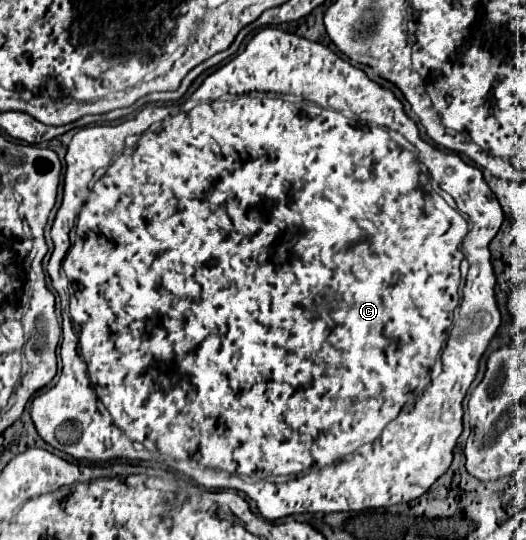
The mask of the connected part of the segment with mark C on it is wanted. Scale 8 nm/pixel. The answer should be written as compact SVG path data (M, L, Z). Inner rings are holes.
M267 26L267 28L263 28L263 30L259 30L259 32L257 32L257 34L255 34L255 36L253 36L253 38L251 38L251 42L249 42L249 44L247 44L247 46L245 46L245 50L243 50L243 52L241 52L241 54L237 54L237 56L235 56L235 58L233 58L233 60L229 60L229 62L227 62L227 64L223 64L223 66L221 66L221 68L217 68L217 70L215 70L215 72L213 72L213 74L209 74L209 76L207 76L207 78L205 78L205 80L203 80L203 84L201 84L201 86L199 86L199 88L197 88L197 90L195 90L195 92L193 92L193 94L192 94L192 95L191 95L191 96L189 96L189 97L188 97L188 98L186 98L186 99L184 99L184 100L183 100L183 101L181 101L181 102L180 102L180 103L179 103L179 104L175 104L175 105L172 105L172 106L176 106L176 107L177 107L177 108L175 108L175 107L174 107L174 108L173 108L173 110L171 110L171 106L169 106L169 105L167 105L167 106L159 106L159 108L151 108L151 106L147 106L147 108L143 108L143 110L141 110L141 112L139 112L139 114L137 114L137 116L135 116L135 118L131 118L131 120L125 120L125 122L121 122L121 124L117 124L117 126L111 126L111 124L109 124L109 126L85 126L85 128L83 128L83 130L79 130L79 132L77 132L77 134L75 134L75 136L73 136L73 140L71 140L71 142L69 142L69 150L67 150L67 156L65 156L65 160L67 160L67 172L65 172L65 192L63 192L63 204L61 204L61 208L59 208L59 210L57 210L57 216L55 216L55 220L53 220L53 226L51 226L51 240L53 240L53 246L55 246L55 248L53 248L53 254L51 254L51 258L49 258L49 264L47 264L47 274L49 274L49 276L51 276L51 284L53 284L53 288L55 288L55 290L57 290L57 292L59 292L59 296L61 296L61 302L63 302L63 308L65 308L65 306L67 306L67 278L69 278L69 294L71 294L71 319L69 319L69 318L68 318L68 317L67 317L67 316L68 316L68 313L67 313L67 312L62 312L62 314L65 314L65 315L62 315L62 316L63 316L63 322L62 322L62 342L61 342L61 364L63 364L63 368L61 368L61 376L59 376L59 382L57 382L57 384L55 384L55 386L53 386L53 388L49 388L49 390L45 390L45 392L43 392L43 394L39 394L39 396L37 396L37 398L35 398L35 400L33 400L33 404L31 404L31 418L33 418L33 422L35 422L35 428L37 428L37 432L39 432L39 436L41 436L41 438L43 438L43 440L45 440L45 442L47 442L47 444L51 444L51 446L53 446L53 448L57 448L57 450L61 450L61 452L65 452L65 454L69 454L69 456L73 456L73 458L75 458L75 460L87 460L87 462L113 462L113 460L139 460L139 461L140 461L140 460L141 460L141 461L152 461L152 460L163 460L163 462L167 462L167 457L168 457L168 458L171 458L171 468L175 468L175 470L177 470L177 471L179 471L179 472L180 472L180 473L183 473L183 474L185 474L185 475L186 475L186 476L188 476L188 477L189 477L189 478L193 478L193 481L194 481L194 482L195 482L195 483L197 483L197 484L198 484L198 485L201 485L201 486L203 486L203 487L205 487L205 488L206 488L206 489L212 489L212 490L216 490L216 489L218 489L218 488L219 488L219 489L230 489L230 488L233 488L233 489L236 489L236 490L241 490L241 492L245 492L245 494L247 494L247 496L249 496L249 498L251 498L251 500L255 500L255 504L257 504L257 508L259 508L259 512L261 512L261 516L263 516L263 518L267 518L267 520L277 520L277 518L283 518L283 516L289 516L289 514L299 514L299 512L351 512L351 510L355 510L355 512L359 512L359 510L365 510L365 508L381 508L381 506L393 506L393 504L399 504L399 502L411 502L411 500L415 500L415 498L419 498L419 496L421 496L421 494L423 494L423 492L425 492L425 490L427 490L427 488L429 488L429 486L431 486L431 484L433 484L433 482L435 482L435 480L437 480L437 478L439 478L439 476L441 476L441 474L443 474L443 472L445 472L445 470L447 470L447 468L449 468L449 466L451 466L451 462L453 462L453 448L455 448L455 446L457 446L457 440L459 440L459 436L461 436L461 432L463 432L463 422L461 422L461 418L463 418L463 408L461 408L461 402L463 402L463 398L465 398L465 394L467 394L467 388L469 388L469 386L471 386L471 382L473 382L473 380L475 380L475 374L477 374L477 366L479 366L479 360L481 360L481 356L483 356L483 352L485 352L485 350L487 350L487 346L489 346L489 342L491 342L491 338L493 338L493 336L495 336L495 332L497 332L497 328L499 328L499 324L501 324L501 312L499 312L499 304L497 304L497 298L495 298L495 274L493 274L493 266L491 266L491 252L489 252L489 242L491 242L491 240L493 240L493 238L494 238L494 237L495 237L495 234L497 234L497 230L499 230L499 226L501 226L501 222L503 222L503 210L501 210L501 206L499 206L499 202L497 202L497 198L495 198L495 194L493 194L493 192L491 192L491 188L489 188L489 186L487 186L487 182L485 182L485 180L483 180L483 174L481 174L481 172L479 172L479 168L477 168L477 166L471 166L471 164L465 164L465 162L463 162L463 160L461 160L461 158L459 158L459 156L457 156L457 154L449 154L449 152L443 152L443 150L439 150L439 148L437 148L437 146L433 146L433 144L427 144L427 142L423 142L423 140L421 140L421 136L419 136L419 130L417 130L417 126L415 126L415 122L413 122L413 120L411 120L411 118L409 118L409 116L407 116L407 114L405 114L405 108L403 108L403 104L401 104L401 102L399 102L399 100L397 100L397 98L395 98L395 94L393 94L393 92L391 92L391 90L387 90L387 88L385 88L385 86L381 86L381 84L377 84L377 82L375 82L375 80L371 80L371 78L369 78L369 76L367 76L367 74L365 74L365 72L363 72L363 70L361 70L361 68L355 68L355 66L351 66L351 64L349 64L349 62L345 62L345 60L343 60L343 58L339 58L339 56L337 56L337 54L335 54L335 52L333 52L333 50L331 50L331 48L327 48L327 46L325 46L325 44L319 44L319 42L311 42L311 40L307 40L307 38L301 38L301 36L297 36L297 34L289 34L289 32L283 32L283 30L281 30L281 29L279 29L279 28L273 28L273 27L270 27L270 26ZM249 92L273 92L273 94L283 94L283 96L271 96L271 98L269 98L269 96L241 96L241 94L249 94ZM385 128L391 128L391 130L395 130L395 132L399 132L399 134L401 134L401 136L405 136L405 138L407 138L407 140L409 140L409 142L411 142L411 144L413 144L413 146L415 146L415 148L417 148L417 150L419 150L419 160L421 160L421 162L423 162L423 164L425 164L425 166L427 166L427 170L429 170L429 174L431 174L431 178L433 178L433 180L435 180L435 182L437 182L437 184L439 184L439 186L441 186L441 188L443 188L443 190L445 190L445 192L449 192L449 194L451 194L451 196L453 196L453 200L455 200L455 202L457 202L457 208L459 208L459 212L461 212L461 214L465 214L465 216L467 216L467 218L471 218L471 222L473 222L473 226L471 226L471 230L469 230L469 234L467 234L467 222L465 222L465 218L463 218L463 216L461 216L461 214L459 214L459 212L457 212L457 210L453 210L453 208L451 208L451 206L449 206L449 204L447 204L447 202L445 202L445 200L443 200L443 198L441 198L441 196L439 196L439 194L437 194L437 192L435 192L435 190L433 190L433 186L431 186L431 184L429 184L429 180L425 180L425 182L423 182L423 184L421 184L421 166L419 166L419 162L417 162L417 158L415 158L415 156L413 156L413 152L409 152L409 150L405 150L405 148L403 148L403 146L399 146L399 144L397 144L397 142L395 142L395 140L393 140L393 138L391 138L391 136L389 136L389 132L387 132L387 130L385 130ZM75 218L77 218L77 226L75 226L75 242L73 242L73 246L71 246L71 242L69 242L69 232L71 232L71 228L73 228L73 224L75 224ZM461 242L463 242L463 252L465 252L465 258L467 258L467 260L469 260L469 274L467 274L467 280L465 280L465 288L463 288L463 302L461 302L461 306L459 306L459 320L457 320L457 322L455 322L455 324L453 324L453 326L451 326L451 320L453 320L453 310L455 310L455 308L457 308L457 306L458 306L458 305L459 305L459 302L460 302L460 298L461 298L461 296L460 296L460 294L459 294L459 286L460 286L460 282L461 282L461 274L459 274L459 264L461 264L461 260L463 260L463 252L461 252L461 250L459 250L459 246L461 246ZM441 348L443 348L443 350L442 350L442 354L441 354L441 361L442 361L442 365L443 365L443 372L441 372L441 374L439 374L439 376L437 376L437 378L435 378L435 380L433 380L433 382L431 382L431 368L433 368L433 364L435 364L435 360L437 360L437 354L439 354L439 350L441 350ZM245 476L249 476L249 478L251 478L251 480L249 480L249 482L245 482ZM273 476L291 476L291 478L279 478L279 480L277 480L277 482L273 482Z

